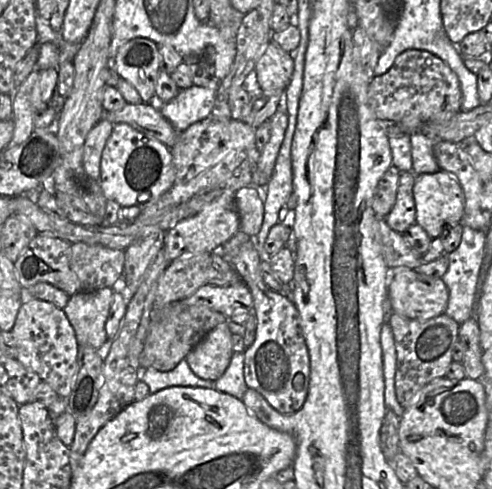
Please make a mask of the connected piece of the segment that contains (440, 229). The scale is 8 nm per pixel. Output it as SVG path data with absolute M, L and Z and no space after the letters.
M439 169L433 173L415 175L413 198L415 222L431 239L442 237L447 226L461 222L464 211L464 193L459 182L449 173Z

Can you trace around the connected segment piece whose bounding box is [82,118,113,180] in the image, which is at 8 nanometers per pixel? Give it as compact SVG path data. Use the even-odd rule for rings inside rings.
M102 118L91 128L86 136L82 163L87 175L94 180L99 180L100 178L101 155L112 129L113 124Z

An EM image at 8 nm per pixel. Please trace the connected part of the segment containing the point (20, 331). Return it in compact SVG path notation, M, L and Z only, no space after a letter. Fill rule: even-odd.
M34 297L25 298L11 333L18 349L16 360L35 372L61 398L68 398L77 374L78 342L63 309Z

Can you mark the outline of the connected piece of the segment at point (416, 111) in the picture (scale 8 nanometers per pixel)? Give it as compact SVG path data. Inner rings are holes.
M417 49L400 53L386 73L371 78L367 90L367 103L375 117L395 123L406 117L449 119L461 111L461 98L460 83L451 68L439 57Z

